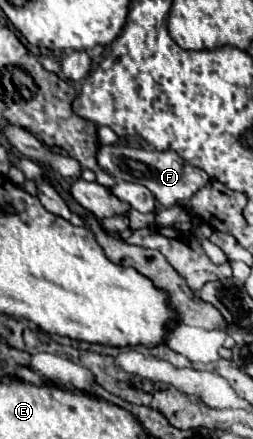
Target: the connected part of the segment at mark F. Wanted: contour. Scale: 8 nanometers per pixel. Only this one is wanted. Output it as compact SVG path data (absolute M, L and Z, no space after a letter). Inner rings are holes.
M112 144L112 146L100 146L96 158L100 168L106 170L116 180L144 184L164 208L170 208L174 204L184 204L184 200L188 200L192 192L198 192L210 180L210 176L204 170L190 166L174 150L160 152L160 150L142 150L124 144Z

